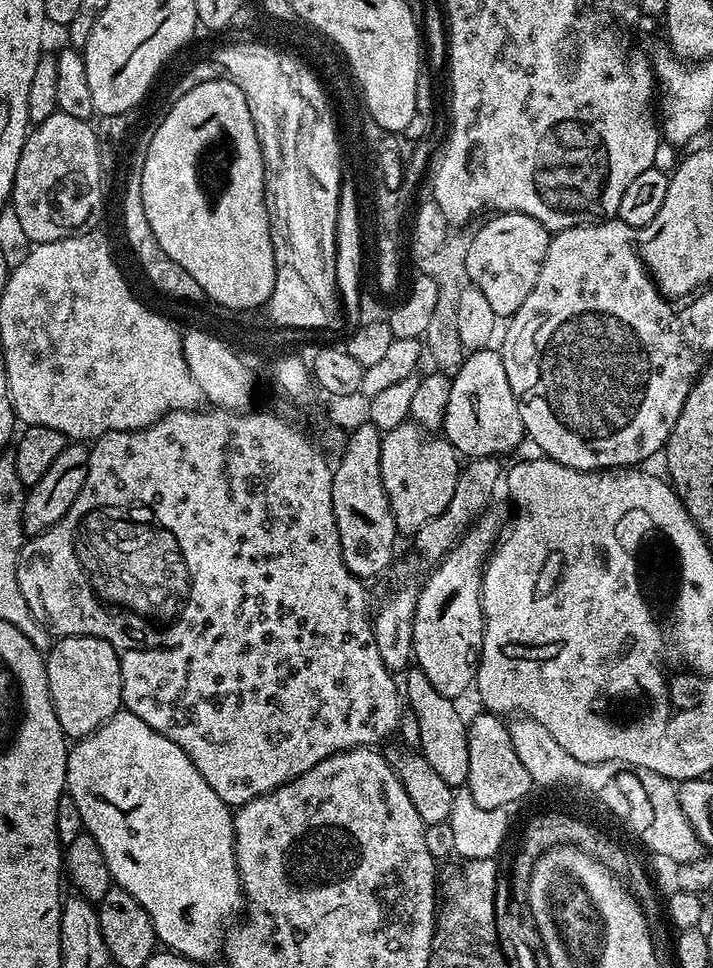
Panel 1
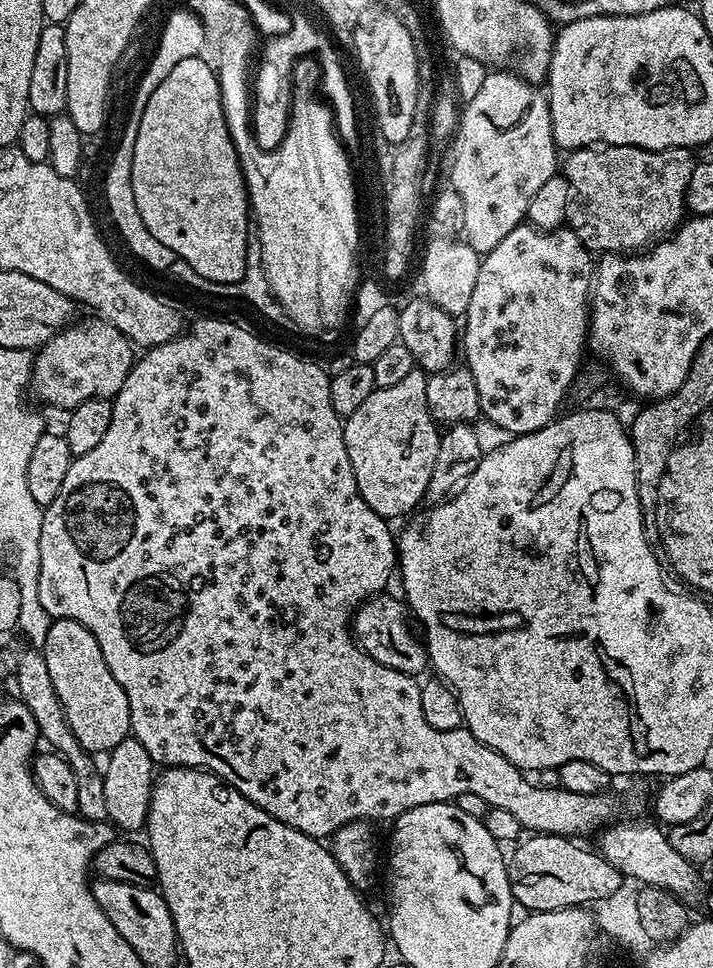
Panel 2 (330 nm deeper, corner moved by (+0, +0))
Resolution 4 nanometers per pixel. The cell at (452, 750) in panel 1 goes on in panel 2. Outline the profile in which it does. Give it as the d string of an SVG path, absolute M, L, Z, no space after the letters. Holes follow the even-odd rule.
M388 595L372 596L356 609L350 625L352 635L356 637L356 643L360 645L363 652L370 654L370 658L374 658L374 662L382 662L382 666L390 666L390 670L398 670L407 676L419 677L420 671L429 667L425 641L418 635L417 629L416 632L412 629L413 621L410 619L405 601L399 595L396 595L397 597Z

